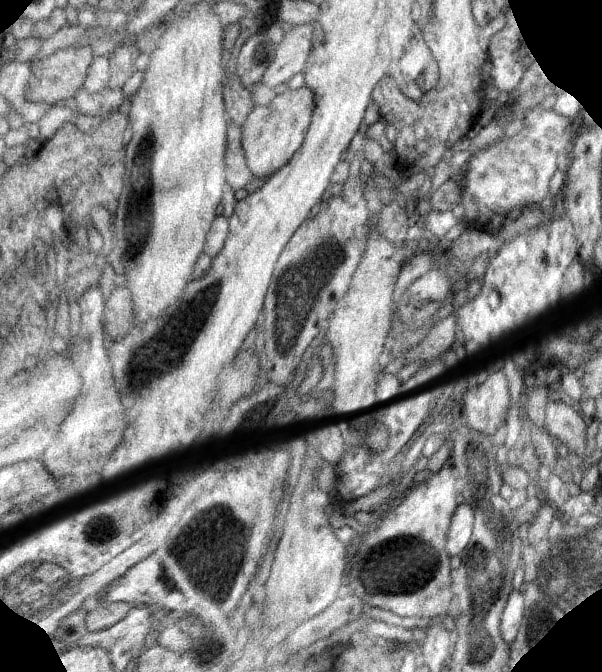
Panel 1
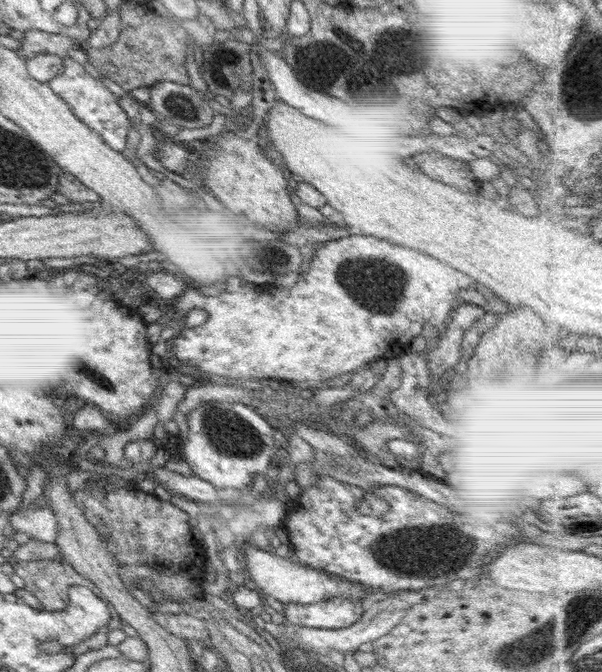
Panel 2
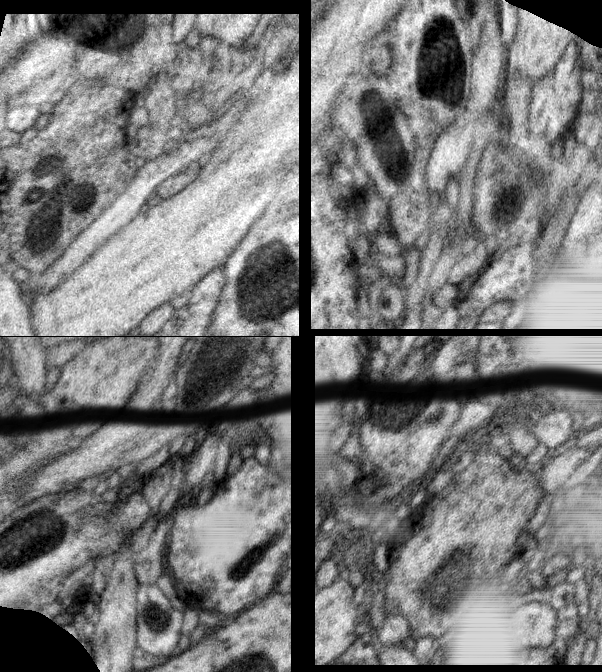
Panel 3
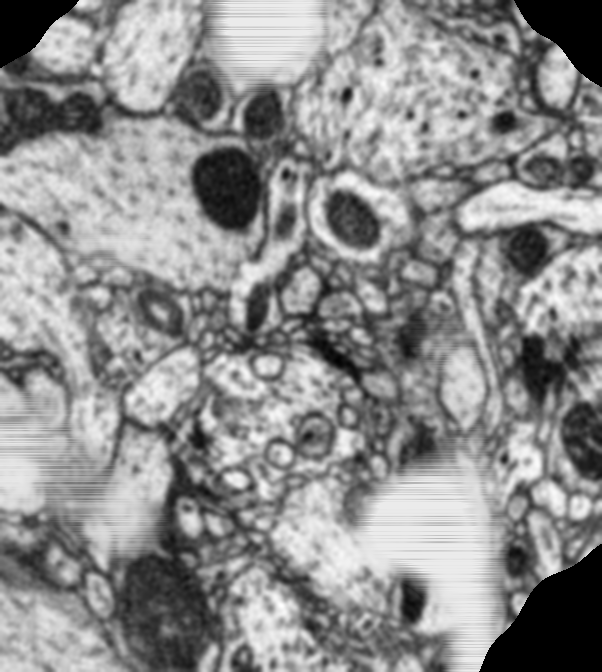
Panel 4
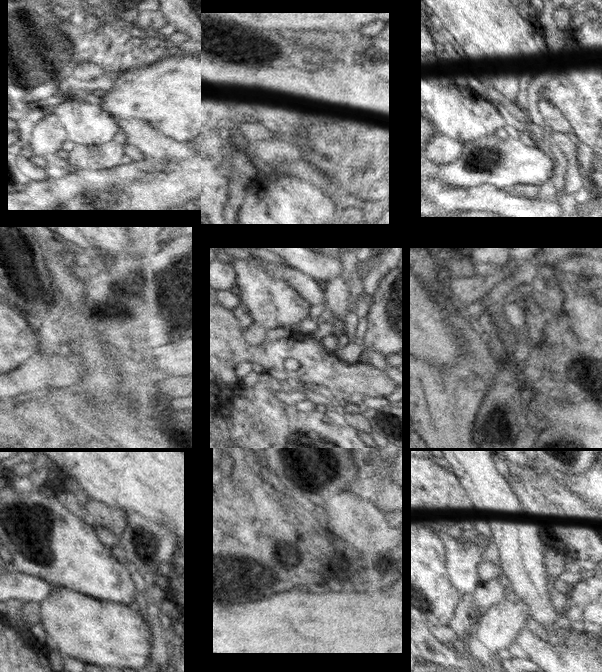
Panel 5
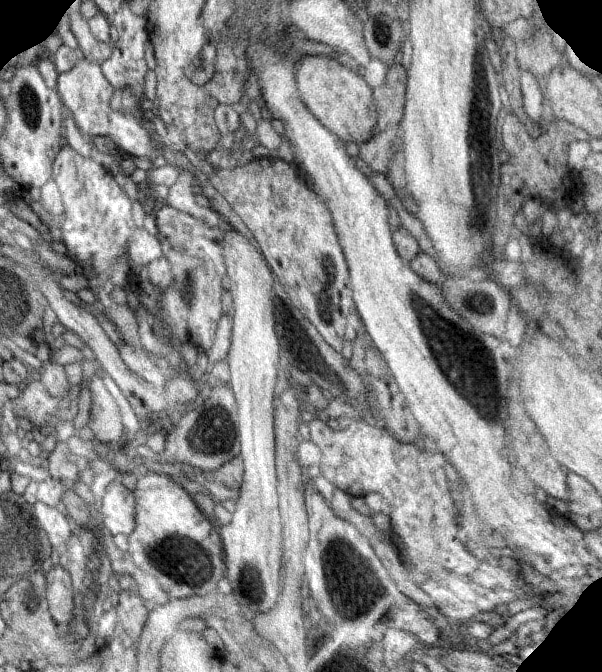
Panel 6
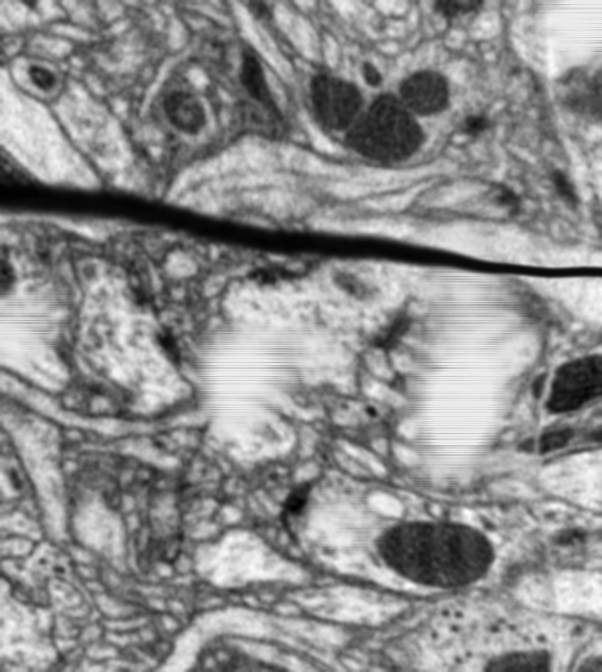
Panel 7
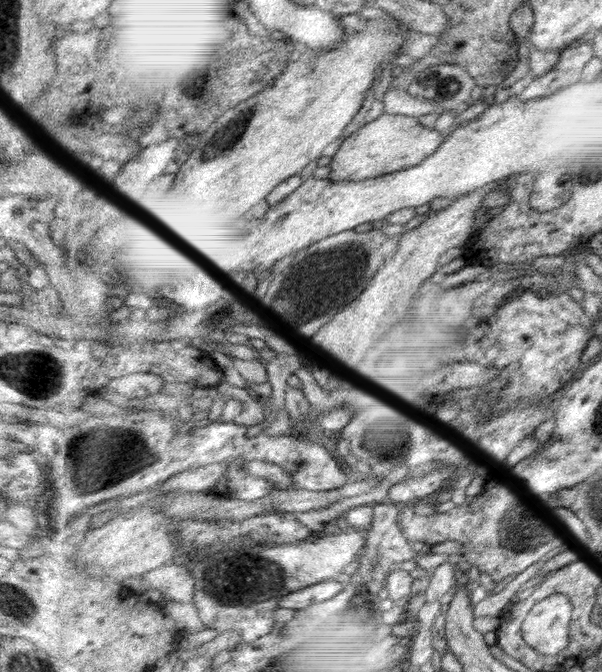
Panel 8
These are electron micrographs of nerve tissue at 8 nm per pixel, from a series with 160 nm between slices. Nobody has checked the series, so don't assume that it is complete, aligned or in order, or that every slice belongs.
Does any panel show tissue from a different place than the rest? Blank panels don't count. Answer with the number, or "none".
4

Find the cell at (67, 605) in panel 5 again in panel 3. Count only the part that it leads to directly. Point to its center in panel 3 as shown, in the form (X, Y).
(87, 399)

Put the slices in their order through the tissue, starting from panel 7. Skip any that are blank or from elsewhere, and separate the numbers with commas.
7, 2, 3, 8, 1, 6, 5

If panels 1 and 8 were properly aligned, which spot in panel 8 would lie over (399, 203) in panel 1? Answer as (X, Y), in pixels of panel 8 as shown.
(440, 278)

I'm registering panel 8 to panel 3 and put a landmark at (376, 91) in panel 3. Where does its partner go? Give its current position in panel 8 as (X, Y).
(76, 317)

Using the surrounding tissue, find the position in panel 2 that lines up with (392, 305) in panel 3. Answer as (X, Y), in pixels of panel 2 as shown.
(376, 395)

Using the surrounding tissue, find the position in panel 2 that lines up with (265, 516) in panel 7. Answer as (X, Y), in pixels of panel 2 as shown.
(263, 528)

